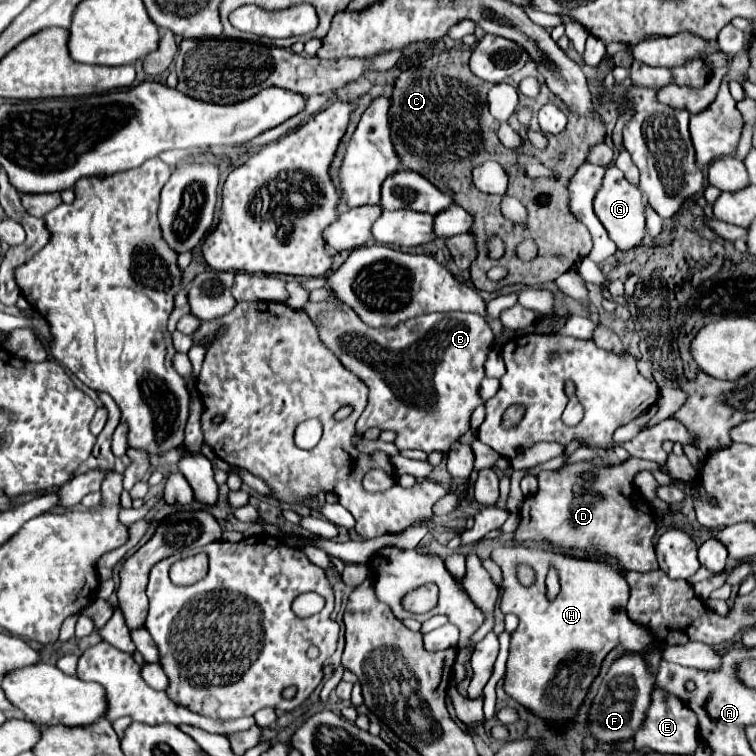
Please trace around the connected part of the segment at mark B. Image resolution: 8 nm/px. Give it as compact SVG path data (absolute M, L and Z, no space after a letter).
M335 298L315 304L307 302L305 312L311 316L321 342L369 386L369 404L357 420L359 434L363 434L367 428L377 426L381 430L397 432L395 444L399 450L417 448L425 452L449 452L449 446L471 428L473 410L485 404L479 396L479 388L481 380L485 378L485 360L495 346L491 328L487 328L479 316L443 312L417 316L393 328L371 328L355 314L355 310Z

